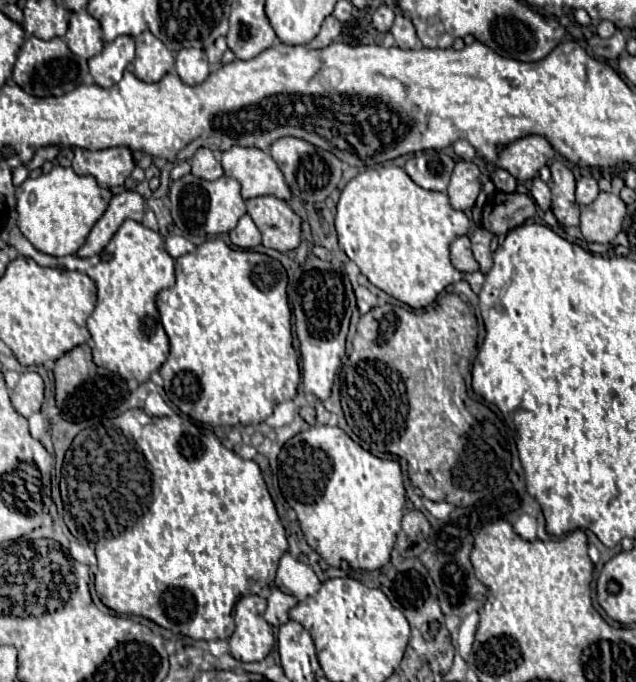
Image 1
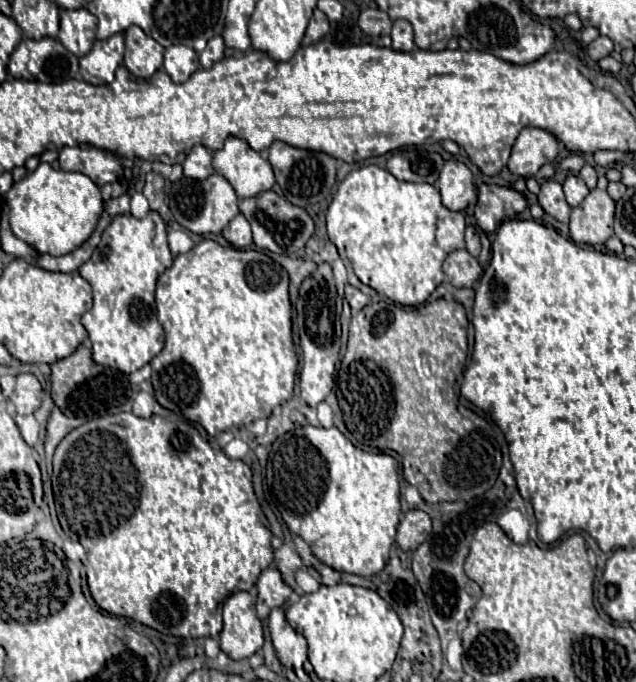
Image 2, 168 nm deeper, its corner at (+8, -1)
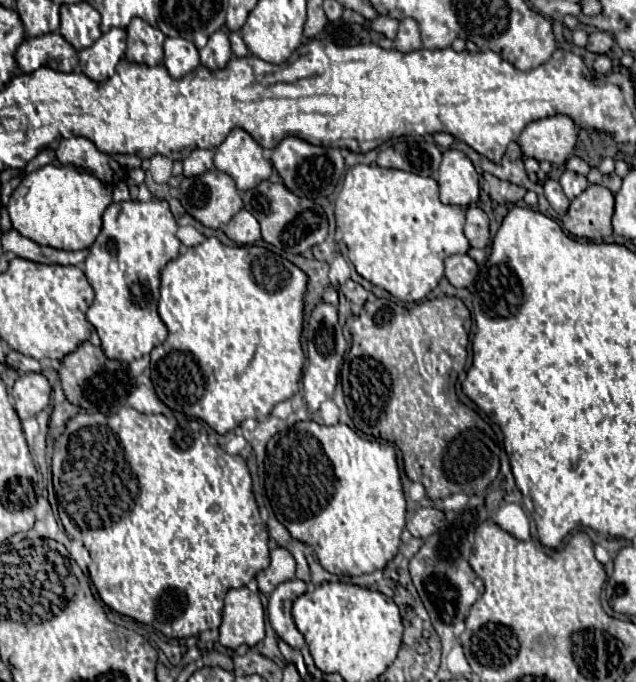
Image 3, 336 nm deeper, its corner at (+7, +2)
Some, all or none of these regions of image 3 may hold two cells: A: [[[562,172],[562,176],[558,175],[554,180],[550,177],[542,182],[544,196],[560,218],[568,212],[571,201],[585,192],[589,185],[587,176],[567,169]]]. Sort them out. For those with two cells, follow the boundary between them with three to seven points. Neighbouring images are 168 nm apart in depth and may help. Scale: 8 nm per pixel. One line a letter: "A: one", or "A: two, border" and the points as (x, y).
A: two, border (557, 176), (561, 190), (571, 200)

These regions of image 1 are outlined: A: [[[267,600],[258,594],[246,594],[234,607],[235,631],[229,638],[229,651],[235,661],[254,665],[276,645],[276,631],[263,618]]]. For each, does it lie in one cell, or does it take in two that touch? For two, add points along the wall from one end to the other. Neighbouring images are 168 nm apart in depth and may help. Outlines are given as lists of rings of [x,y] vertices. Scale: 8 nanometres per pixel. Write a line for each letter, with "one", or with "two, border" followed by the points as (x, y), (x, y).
A: one

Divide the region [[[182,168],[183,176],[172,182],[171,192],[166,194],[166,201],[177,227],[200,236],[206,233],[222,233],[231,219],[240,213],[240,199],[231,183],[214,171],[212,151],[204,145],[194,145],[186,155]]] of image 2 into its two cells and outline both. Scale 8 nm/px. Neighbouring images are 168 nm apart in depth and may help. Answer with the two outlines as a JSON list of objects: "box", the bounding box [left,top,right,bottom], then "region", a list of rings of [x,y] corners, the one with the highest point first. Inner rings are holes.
[{"box":[182,145,215,179],"region":[[[194,145],[182,164],[183,176],[188,179],[207,179],[215,173],[212,165],[212,151],[204,145]]]},{"box":[166,172,240,236],"region":[[[216,172],[202,180],[180,177],[179,180],[172,182],[171,192],[166,194],[166,201],[177,227],[200,236],[206,233],[222,233],[231,219],[240,213],[240,199],[237,193],[231,183]]]}]

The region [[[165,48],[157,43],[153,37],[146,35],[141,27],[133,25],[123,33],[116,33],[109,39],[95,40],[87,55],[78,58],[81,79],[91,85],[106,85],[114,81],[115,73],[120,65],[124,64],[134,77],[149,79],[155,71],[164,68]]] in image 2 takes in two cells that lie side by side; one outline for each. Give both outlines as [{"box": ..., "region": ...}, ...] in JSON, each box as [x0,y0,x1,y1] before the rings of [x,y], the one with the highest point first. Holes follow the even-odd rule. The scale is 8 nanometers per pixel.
[{"box":[124,27,165,79],"region":[[[128,27],[124,34],[124,67],[134,77],[149,79],[155,71],[164,68],[165,48],[153,37],[146,35],[141,27]]]},{"box":[78,34,124,85],"region":[[[124,34],[95,40],[87,55],[78,58],[81,79],[91,85],[106,85],[114,81],[115,73],[124,64]]]}]

